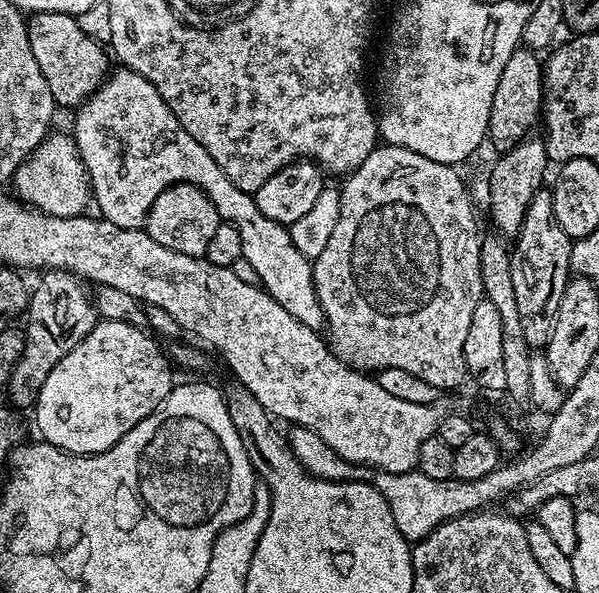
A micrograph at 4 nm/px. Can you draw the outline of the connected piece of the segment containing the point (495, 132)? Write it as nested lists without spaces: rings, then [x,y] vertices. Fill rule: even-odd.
[[[523,46],[517,47],[514,54],[510,54],[510,62],[502,70],[502,78],[498,78],[498,90],[494,90],[494,102],[490,102],[490,122],[488,123],[487,139],[497,148],[497,153],[510,151],[520,142],[530,136],[531,130],[542,116],[544,106],[544,64],[539,60],[533,49]]]

